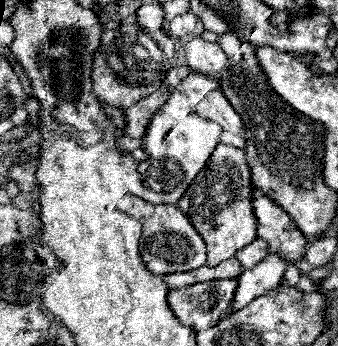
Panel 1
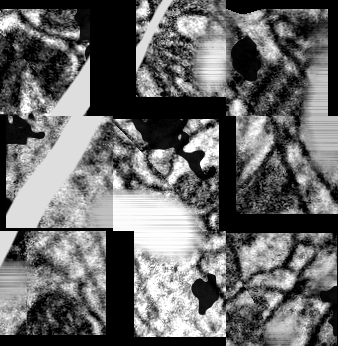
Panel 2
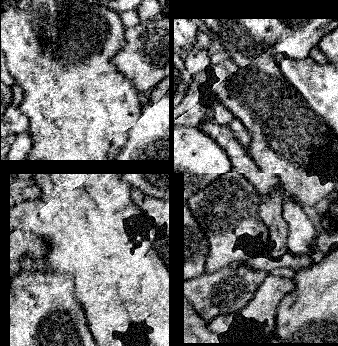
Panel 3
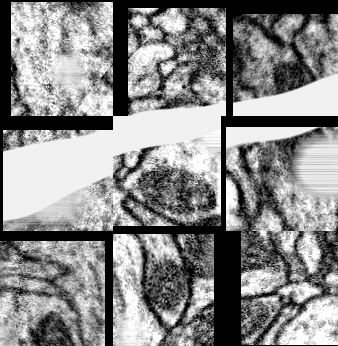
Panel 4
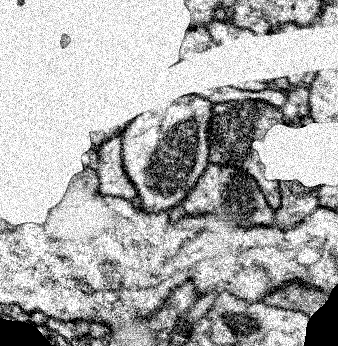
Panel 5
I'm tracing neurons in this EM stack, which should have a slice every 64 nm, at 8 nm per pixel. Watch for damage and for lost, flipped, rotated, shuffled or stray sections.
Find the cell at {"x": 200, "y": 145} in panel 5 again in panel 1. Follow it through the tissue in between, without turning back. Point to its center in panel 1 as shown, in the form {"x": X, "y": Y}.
{"x": 160, "y": 166}

